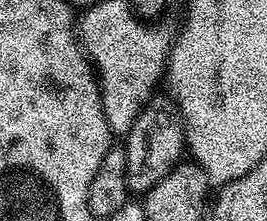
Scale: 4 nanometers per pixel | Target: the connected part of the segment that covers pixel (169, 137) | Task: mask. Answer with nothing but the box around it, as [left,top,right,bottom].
[122,97,185,195]

